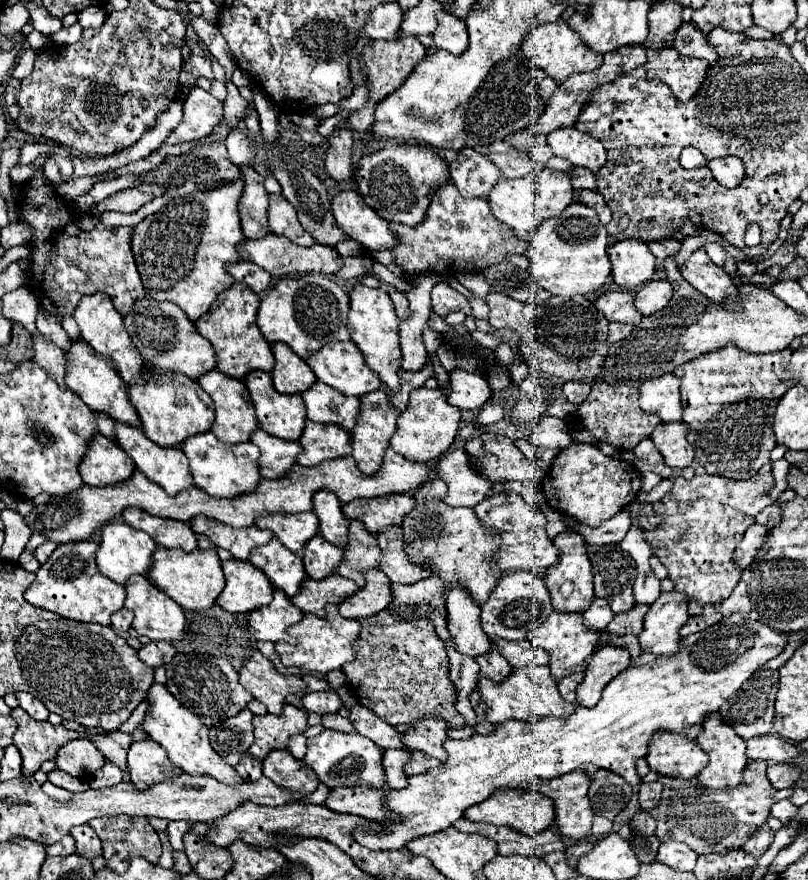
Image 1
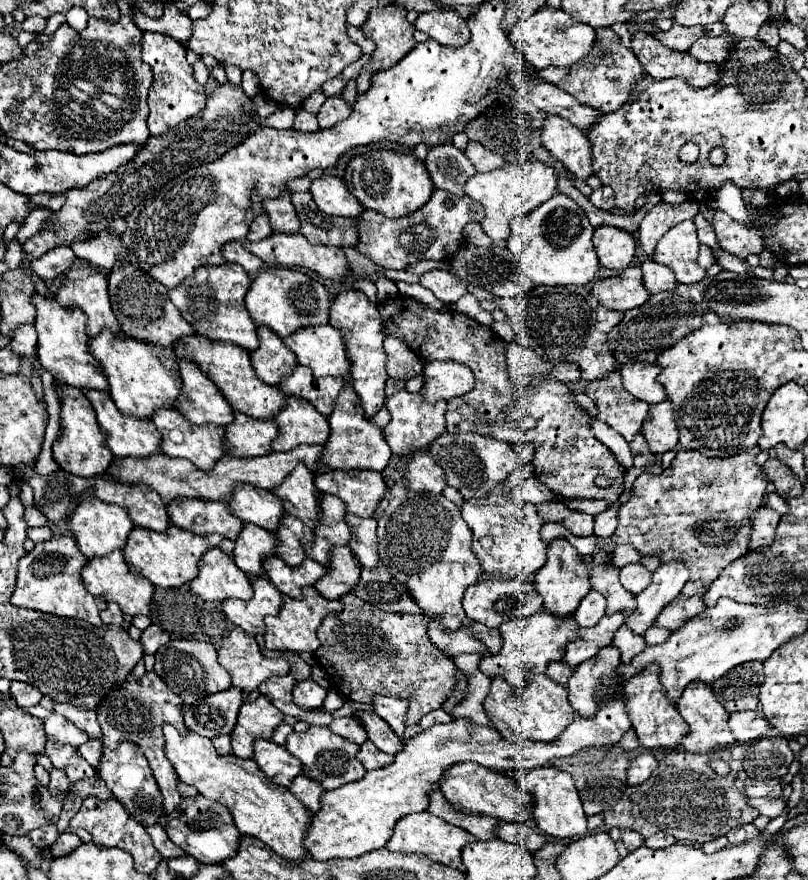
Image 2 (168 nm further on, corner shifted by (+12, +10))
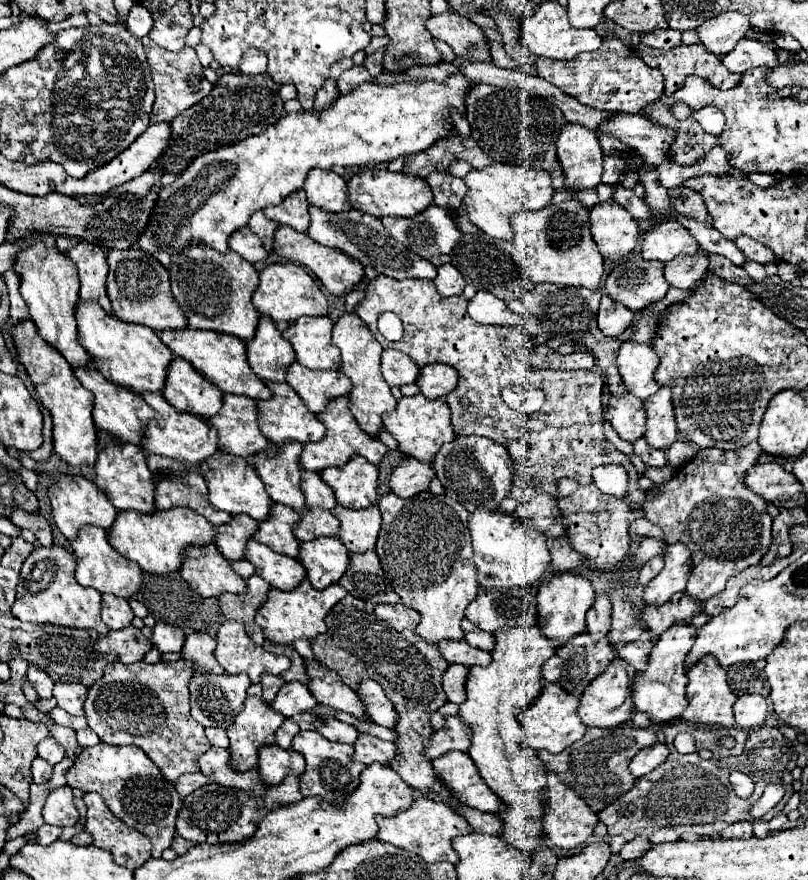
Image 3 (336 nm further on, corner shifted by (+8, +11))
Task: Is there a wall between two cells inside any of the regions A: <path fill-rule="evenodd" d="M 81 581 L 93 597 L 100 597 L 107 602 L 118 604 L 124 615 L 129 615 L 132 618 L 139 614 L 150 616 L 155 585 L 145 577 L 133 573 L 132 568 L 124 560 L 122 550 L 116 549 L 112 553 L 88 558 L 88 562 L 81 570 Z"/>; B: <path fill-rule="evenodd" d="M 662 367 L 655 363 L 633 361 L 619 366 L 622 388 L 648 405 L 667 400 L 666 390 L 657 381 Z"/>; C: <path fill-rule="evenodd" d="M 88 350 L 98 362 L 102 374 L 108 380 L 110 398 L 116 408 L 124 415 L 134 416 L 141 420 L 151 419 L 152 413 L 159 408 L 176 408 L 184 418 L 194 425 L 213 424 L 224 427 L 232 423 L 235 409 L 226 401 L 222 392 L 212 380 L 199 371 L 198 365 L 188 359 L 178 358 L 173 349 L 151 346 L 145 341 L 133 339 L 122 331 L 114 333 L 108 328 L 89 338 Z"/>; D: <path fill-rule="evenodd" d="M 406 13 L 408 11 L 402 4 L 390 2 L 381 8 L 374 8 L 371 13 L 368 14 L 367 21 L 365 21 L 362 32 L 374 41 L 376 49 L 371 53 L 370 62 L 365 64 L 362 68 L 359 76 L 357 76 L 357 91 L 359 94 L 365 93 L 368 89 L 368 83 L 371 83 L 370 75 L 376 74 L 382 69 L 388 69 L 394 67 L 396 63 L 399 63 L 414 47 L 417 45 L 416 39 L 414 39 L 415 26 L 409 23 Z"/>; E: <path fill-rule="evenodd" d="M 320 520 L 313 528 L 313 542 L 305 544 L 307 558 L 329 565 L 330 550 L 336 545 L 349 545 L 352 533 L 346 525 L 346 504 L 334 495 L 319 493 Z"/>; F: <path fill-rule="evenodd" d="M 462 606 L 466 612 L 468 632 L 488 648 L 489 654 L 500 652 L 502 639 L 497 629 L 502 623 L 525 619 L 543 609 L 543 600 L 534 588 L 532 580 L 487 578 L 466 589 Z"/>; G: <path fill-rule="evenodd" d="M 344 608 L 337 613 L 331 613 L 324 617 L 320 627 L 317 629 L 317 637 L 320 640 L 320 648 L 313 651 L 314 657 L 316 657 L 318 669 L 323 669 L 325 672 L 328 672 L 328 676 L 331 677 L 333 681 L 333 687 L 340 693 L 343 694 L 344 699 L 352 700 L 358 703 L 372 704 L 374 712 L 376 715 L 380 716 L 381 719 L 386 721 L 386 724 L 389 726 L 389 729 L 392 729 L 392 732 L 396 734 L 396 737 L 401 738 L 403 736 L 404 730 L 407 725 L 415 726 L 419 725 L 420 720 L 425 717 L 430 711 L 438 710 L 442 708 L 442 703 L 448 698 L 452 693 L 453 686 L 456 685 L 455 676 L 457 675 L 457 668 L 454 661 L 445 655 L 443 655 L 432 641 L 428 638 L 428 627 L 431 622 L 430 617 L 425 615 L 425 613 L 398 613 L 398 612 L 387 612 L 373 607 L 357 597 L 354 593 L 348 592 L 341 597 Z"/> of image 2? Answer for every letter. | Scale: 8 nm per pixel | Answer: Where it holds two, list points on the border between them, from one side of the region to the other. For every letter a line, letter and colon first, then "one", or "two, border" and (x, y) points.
A: one
B: one
C: two, border (179, 358), (177, 370), (181, 384), (179, 386), (179, 394), (174, 402), (175, 407)
D: one
E: one
F: two, border (468, 621), (476, 620), (496, 628)
G: two, border (371, 702), (378, 693), (405, 700), (408, 704), (406, 711), (407, 724)

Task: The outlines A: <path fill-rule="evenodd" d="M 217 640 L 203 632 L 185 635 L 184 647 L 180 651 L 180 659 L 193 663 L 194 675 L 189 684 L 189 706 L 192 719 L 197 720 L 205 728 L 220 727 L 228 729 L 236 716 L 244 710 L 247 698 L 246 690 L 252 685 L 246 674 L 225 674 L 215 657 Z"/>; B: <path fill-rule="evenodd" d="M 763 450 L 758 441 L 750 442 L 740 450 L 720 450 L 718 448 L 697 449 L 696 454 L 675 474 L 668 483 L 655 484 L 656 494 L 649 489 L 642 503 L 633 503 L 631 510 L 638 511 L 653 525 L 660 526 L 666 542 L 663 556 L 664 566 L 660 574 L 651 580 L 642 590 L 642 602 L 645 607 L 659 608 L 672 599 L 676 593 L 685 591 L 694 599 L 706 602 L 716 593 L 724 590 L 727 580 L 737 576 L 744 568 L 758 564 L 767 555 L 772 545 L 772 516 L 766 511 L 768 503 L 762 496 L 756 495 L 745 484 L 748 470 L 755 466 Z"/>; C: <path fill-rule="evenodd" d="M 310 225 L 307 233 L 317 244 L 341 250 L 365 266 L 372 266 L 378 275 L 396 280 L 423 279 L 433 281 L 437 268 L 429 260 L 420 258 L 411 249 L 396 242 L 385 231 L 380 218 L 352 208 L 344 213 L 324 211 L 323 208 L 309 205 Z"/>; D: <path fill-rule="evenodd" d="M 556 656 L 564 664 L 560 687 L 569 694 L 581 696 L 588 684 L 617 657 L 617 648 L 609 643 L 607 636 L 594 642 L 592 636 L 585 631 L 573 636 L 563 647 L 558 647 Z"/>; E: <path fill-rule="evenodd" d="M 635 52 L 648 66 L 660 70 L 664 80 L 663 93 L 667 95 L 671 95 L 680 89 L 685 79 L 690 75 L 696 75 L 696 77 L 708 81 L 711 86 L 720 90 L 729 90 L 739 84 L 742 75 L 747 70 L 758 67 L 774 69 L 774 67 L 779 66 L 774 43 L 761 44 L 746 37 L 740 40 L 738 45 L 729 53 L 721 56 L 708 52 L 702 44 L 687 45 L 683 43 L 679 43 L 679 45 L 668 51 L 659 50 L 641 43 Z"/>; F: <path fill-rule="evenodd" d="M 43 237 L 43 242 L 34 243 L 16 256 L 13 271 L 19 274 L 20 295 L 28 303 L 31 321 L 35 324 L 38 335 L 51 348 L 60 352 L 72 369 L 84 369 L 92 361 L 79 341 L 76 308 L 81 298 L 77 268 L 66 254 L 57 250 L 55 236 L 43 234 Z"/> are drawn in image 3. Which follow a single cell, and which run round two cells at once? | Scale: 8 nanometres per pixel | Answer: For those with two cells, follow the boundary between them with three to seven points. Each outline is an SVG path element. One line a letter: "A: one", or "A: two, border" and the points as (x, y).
A: two, border (224, 674), (204, 672), (194, 675)
B: two, border (667, 545), (681, 542), (690, 552), (692, 571), (689, 575), (685, 591)
C: one
D: one
E: two, border (719, 56), (719, 59), (729, 71), (741, 75)
F: one

